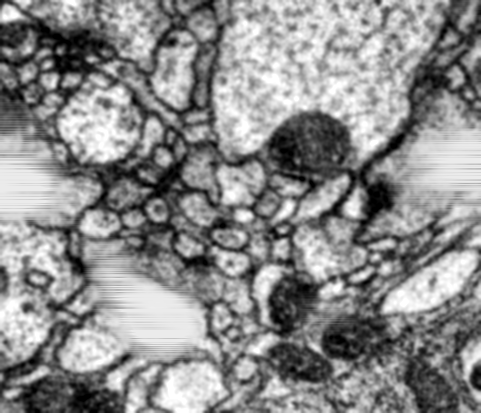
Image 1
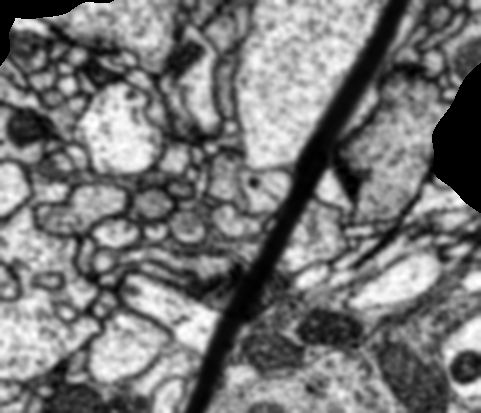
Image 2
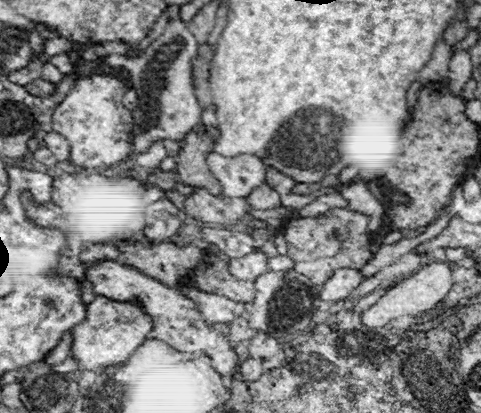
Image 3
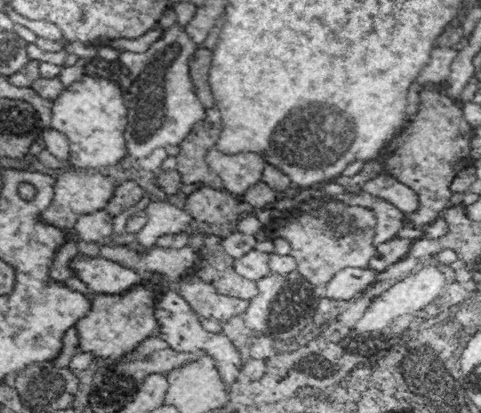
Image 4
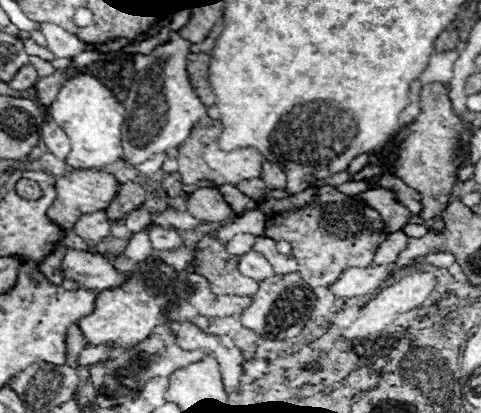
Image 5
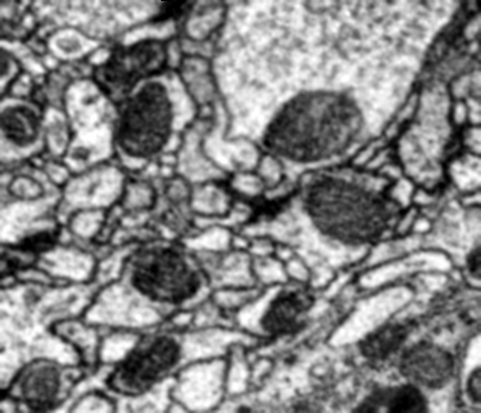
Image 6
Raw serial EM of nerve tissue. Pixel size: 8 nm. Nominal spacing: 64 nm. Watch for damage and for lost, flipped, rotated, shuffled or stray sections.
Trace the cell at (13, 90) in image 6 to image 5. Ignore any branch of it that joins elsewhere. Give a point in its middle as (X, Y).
(26, 78)

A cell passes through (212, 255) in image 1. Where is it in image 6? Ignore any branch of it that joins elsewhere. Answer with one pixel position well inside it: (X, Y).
(269, 270)

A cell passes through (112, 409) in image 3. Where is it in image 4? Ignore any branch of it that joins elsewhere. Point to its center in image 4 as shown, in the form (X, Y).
(113, 387)

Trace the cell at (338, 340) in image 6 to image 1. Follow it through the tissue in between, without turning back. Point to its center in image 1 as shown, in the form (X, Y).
(427, 289)

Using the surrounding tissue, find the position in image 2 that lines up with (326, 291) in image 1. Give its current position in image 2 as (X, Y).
(301, 280)

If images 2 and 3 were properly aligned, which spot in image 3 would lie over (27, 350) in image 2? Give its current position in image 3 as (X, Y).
(8, 341)

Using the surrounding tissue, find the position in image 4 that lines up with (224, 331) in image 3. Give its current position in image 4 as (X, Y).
(224, 331)

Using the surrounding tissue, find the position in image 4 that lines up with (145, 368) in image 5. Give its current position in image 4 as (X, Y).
(145, 368)

